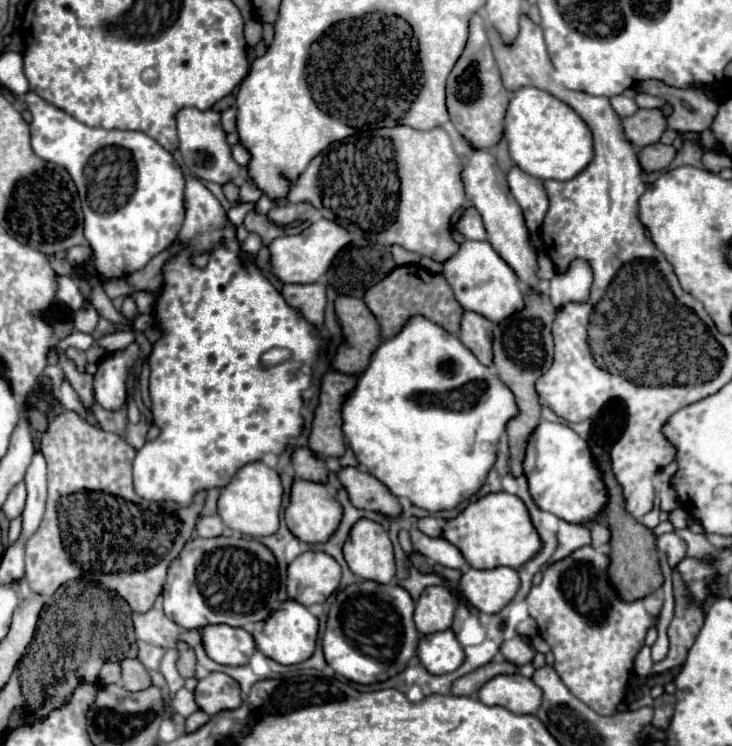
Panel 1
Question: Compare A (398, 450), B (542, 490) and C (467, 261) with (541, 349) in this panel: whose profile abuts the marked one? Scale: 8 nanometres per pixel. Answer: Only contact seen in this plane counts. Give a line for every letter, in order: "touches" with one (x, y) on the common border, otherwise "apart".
A: touches (513, 395)
B: touches (526, 446)
C: touches (516, 311)

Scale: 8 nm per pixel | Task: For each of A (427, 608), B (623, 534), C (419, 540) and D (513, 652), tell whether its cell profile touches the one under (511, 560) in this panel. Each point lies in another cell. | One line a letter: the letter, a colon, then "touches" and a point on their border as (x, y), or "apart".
A: apart
B: apart
C: touches (457, 549)
D: apart

